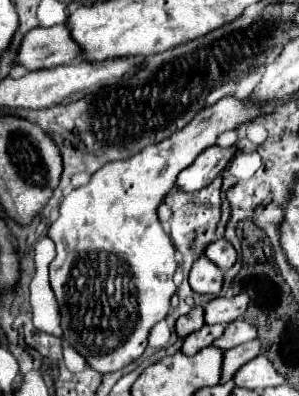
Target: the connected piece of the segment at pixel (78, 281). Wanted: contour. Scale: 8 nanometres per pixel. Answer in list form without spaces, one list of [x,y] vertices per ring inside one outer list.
[[[236,97],[220,99],[214,107],[210,107],[210,111],[200,111],[184,129],[176,131],[168,139],[144,147],[130,159],[100,167],[86,185],[74,189],[62,199],[60,217],[48,229],[48,237],[56,245],[56,257],[50,263],[50,285],[62,315],[62,341],[78,351],[86,359],[88,367],[98,373],[112,373],[130,365],[144,353],[150,329],[168,315],[170,297],[176,293],[176,285],[172,281],[176,271],[176,249],[164,233],[156,209],[174,187],[178,173],[192,165],[204,149],[212,147],[220,133],[240,127],[242,123],[262,115],[266,109],[268,107],[254,107],[254,103],[246,103]]]

